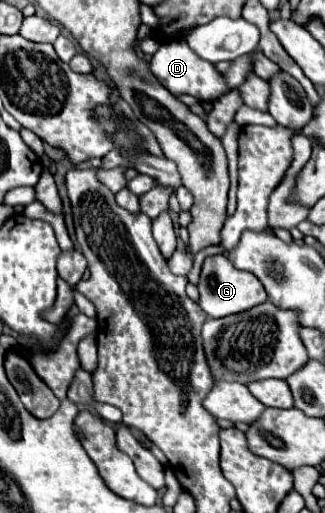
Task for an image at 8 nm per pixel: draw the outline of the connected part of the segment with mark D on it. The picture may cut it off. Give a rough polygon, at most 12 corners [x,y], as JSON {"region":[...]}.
{"region":[[168,41],[150,71],[172,95],[214,101],[224,77],[186,41]]}

